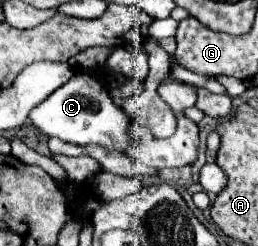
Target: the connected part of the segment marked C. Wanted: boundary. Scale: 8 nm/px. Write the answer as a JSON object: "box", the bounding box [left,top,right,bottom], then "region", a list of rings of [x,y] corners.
{"box":[31,69,131,153],"region":[[[81,69],[67,85],[61,85],[53,91],[41,105],[31,111],[31,123],[45,135],[57,137],[65,143],[87,147],[99,145],[109,153],[127,153],[127,145],[131,145],[131,137],[127,137],[127,129],[131,129],[131,121],[121,107],[117,107],[107,89],[91,77],[89,69]]]}

